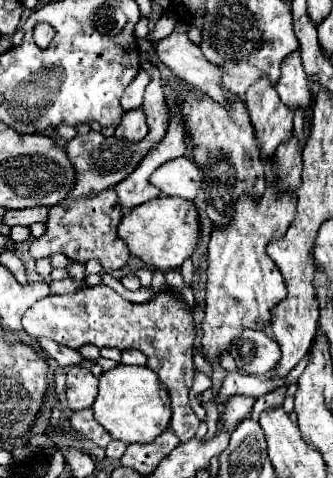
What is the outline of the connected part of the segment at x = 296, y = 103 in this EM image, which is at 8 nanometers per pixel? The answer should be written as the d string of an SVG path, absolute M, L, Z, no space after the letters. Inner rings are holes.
M300 50L288 56L288 60L284 60L284 68L276 84L276 92L290 110L302 110L306 116L306 110L312 106L312 98L308 92L304 68L300 68Z

